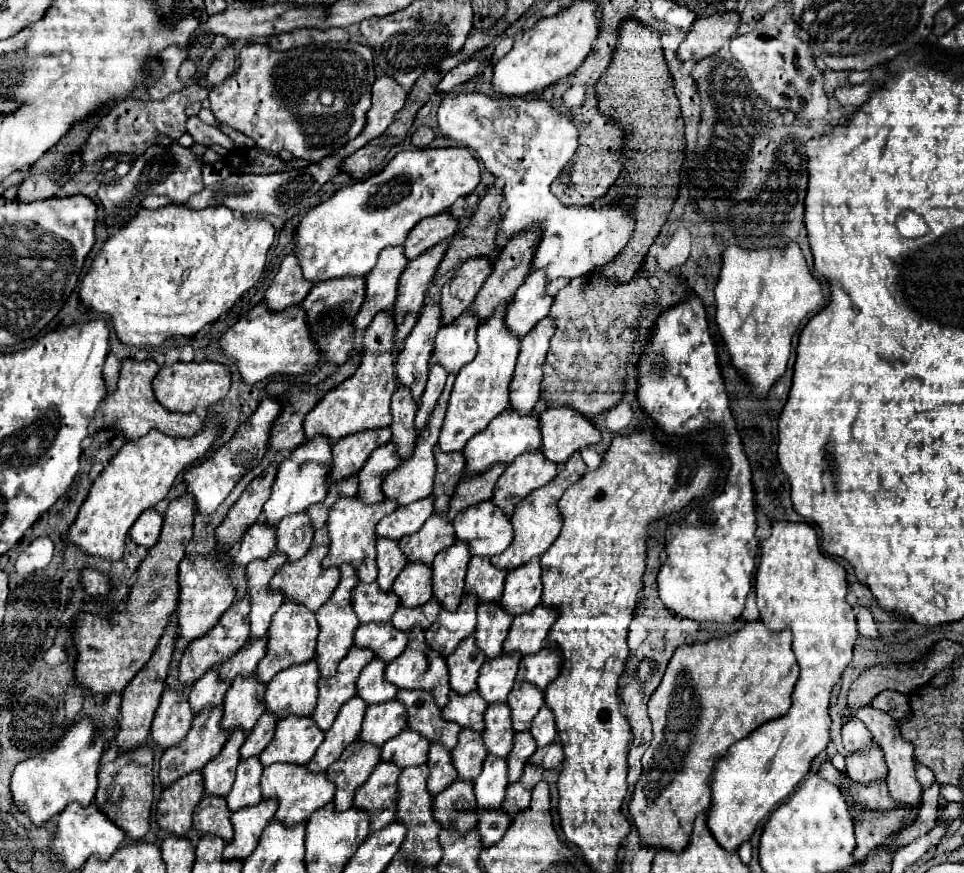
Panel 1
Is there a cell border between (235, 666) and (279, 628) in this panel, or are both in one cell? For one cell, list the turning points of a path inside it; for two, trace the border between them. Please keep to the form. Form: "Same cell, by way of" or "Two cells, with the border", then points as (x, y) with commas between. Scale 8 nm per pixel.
Two cells, with the border (255, 674), (258, 663), (260, 663), (260, 661), (266, 656), (269, 639), (269, 635), (267, 634)

